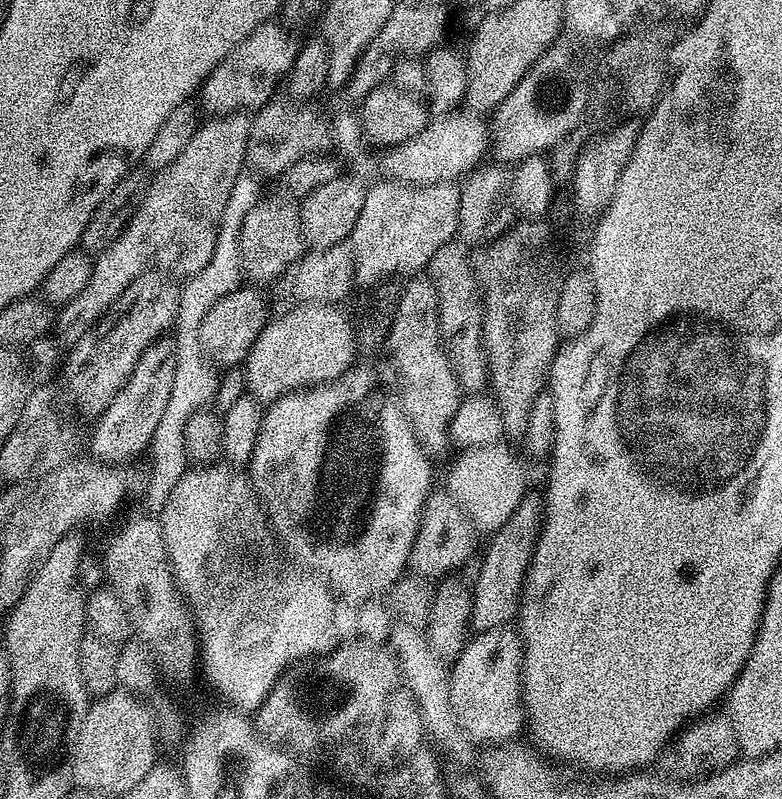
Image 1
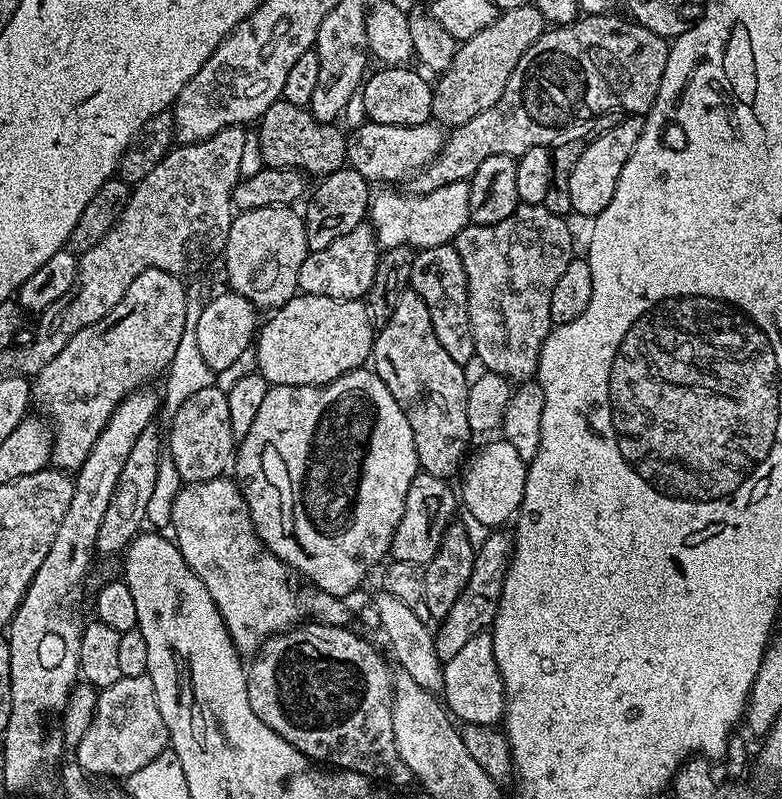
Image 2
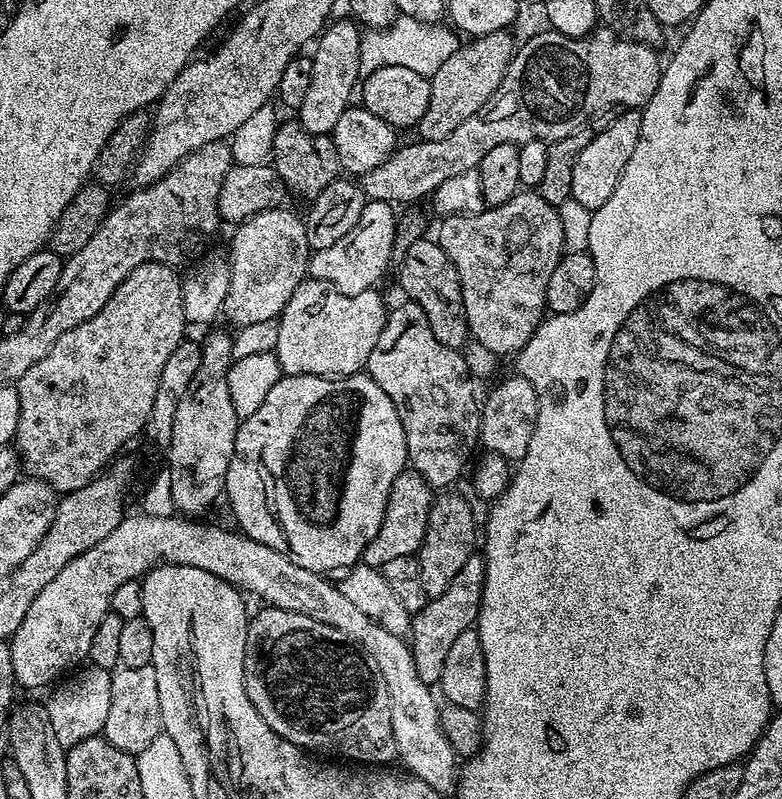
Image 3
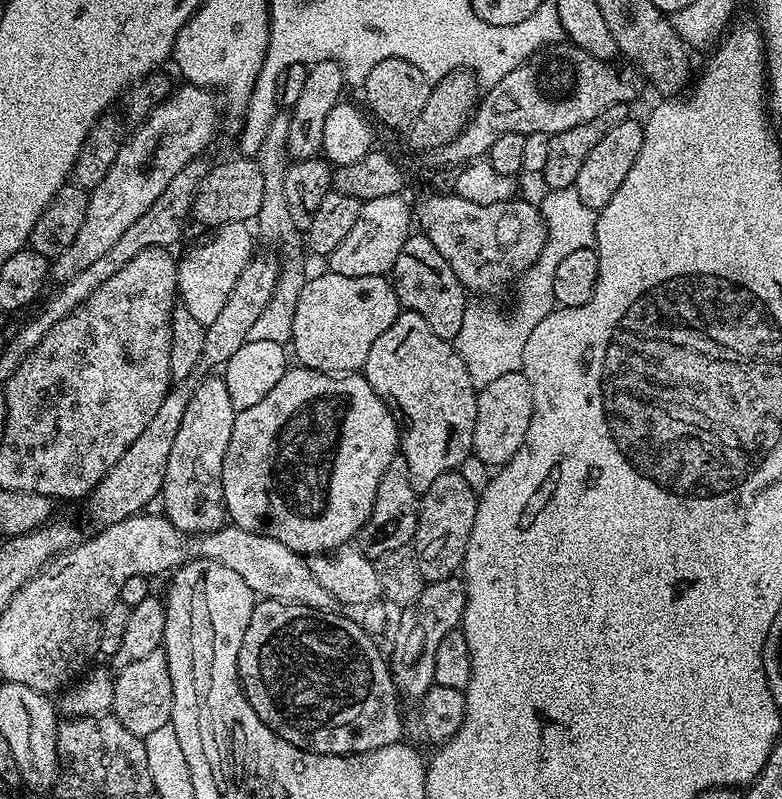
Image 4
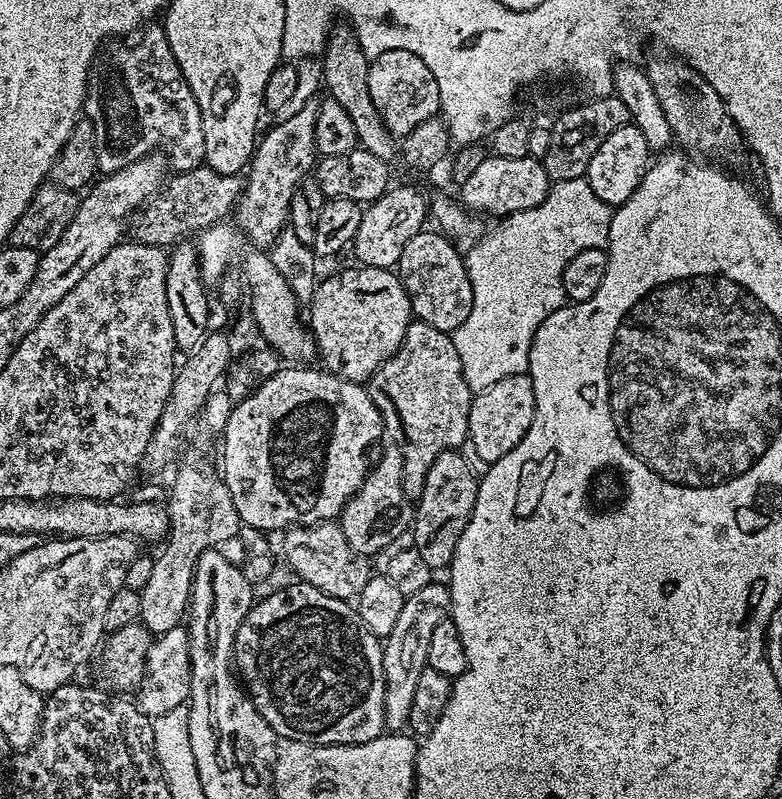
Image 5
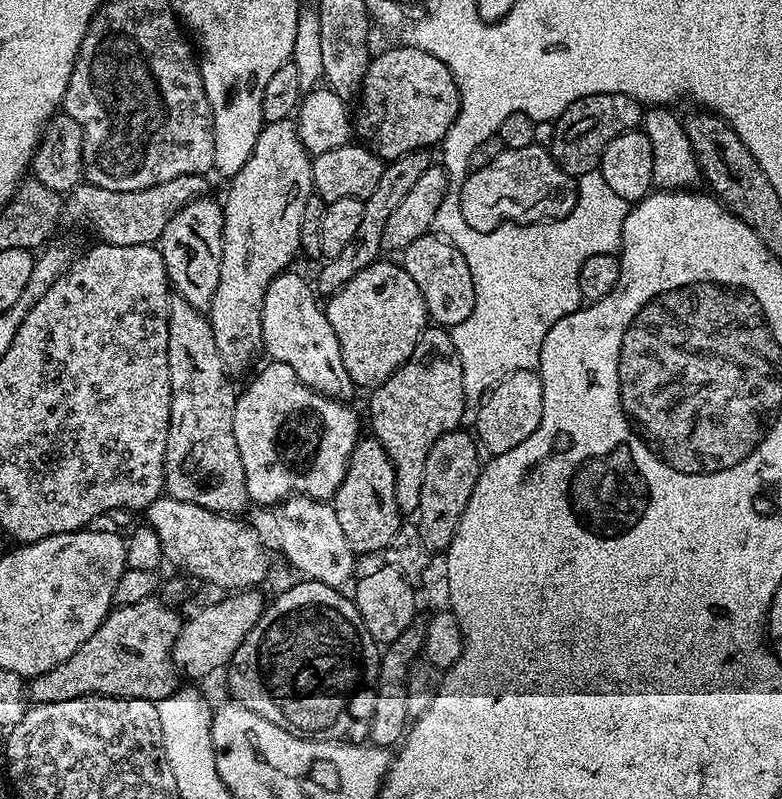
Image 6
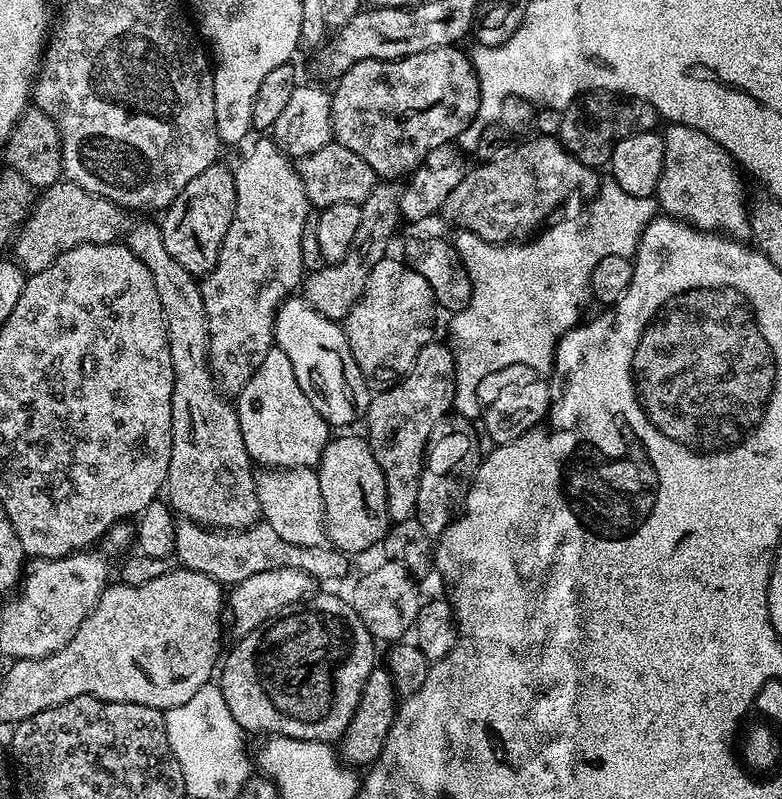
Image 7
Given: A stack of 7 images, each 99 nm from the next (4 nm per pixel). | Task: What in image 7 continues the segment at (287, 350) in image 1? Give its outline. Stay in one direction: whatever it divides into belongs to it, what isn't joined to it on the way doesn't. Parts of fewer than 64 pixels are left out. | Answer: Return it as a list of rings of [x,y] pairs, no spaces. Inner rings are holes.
[[[385,258],[370,270],[362,298],[342,324],[350,342],[350,354],[354,354],[358,370],[372,386],[391,386],[412,369],[416,356],[433,339],[432,319],[438,313],[426,278],[409,268],[403,259],[392,259]]]

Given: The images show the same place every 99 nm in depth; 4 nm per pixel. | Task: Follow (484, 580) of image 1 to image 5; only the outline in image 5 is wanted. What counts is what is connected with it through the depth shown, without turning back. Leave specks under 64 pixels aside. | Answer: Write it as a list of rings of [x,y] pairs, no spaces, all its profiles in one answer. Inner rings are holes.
[[[431,582],[420,590],[405,595],[404,605],[394,630],[383,637],[382,674],[386,686],[384,703],[384,727],[389,733],[407,729],[410,718],[410,706],[414,703],[414,693],[418,687],[418,678],[422,678],[428,667],[430,638],[434,635],[434,626],[442,622],[452,610],[452,595],[447,583]]]

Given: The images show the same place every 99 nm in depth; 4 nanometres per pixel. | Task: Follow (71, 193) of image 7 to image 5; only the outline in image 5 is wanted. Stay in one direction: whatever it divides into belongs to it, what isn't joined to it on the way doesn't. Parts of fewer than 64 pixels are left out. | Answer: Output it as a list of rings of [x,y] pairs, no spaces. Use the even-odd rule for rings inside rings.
[[[207,166],[176,172],[155,196],[144,201],[144,207],[130,217],[130,236],[133,241],[153,244],[167,249],[183,241],[191,232],[203,233],[205,228],[227,221],[240,201],[242,180],[239,175],[218,174]]]

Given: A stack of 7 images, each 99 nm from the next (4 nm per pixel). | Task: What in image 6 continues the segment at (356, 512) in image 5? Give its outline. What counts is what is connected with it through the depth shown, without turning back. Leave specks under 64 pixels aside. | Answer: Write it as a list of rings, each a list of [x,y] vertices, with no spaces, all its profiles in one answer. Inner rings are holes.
[[[374,438],[357,440],[348,459],[348,469],[330,501],[338,523],[346,533],[352,551],[383,553],[384,548],[396,534],[402,523],[398,498],[394,494],[394,466],[386,450]]]

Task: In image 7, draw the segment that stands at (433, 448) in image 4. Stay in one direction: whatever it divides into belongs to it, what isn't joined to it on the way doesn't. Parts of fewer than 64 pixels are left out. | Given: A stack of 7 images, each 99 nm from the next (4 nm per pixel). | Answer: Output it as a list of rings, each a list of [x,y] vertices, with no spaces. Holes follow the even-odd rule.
[[[430,342],[416,356],[414,366],[395,384],[377,391],[368,407],[366,439],[372,447],[378,466],[382,466],[382,478],[386,478],[386,508],[390,510],[392,524],[405,522],[415,517],[418,506],[418,482],[424,469],[424,453],[428,451],[428,440],[434,426],[453,411],[454,390],[456,389],[456,367],[454,354],[447,343]]]

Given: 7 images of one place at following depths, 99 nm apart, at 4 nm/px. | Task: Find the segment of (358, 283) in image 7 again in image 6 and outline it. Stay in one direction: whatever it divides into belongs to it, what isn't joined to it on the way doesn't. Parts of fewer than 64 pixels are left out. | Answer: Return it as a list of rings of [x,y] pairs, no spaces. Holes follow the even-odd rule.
[[[424,150],[407,152],[405,156],[385,163],[382,179],[379,180],[374,194],[370,194],[370,198],[363,201],[362,222],[354,233],[354,239],[344,247],[342,254],[325,259],[324,265],[320,268],[320,273],[317,274],[316,280],[314,279],[315,291],[321,297],[331,296],[342,286],[346,286],[346,282],[350,282],[350,278],[354,278],[354,274],[358,274],[358,270],[376,263],[382,252],[386,218],[390,218],[390,214],[394,214],[394,206],[398,206],[402,202],[402,198],[406,198],[406,194],[410,194],[414,182],[418,182],[418,178],[422,178],[422,174],[430,166],[428,155],[429,153]]]

